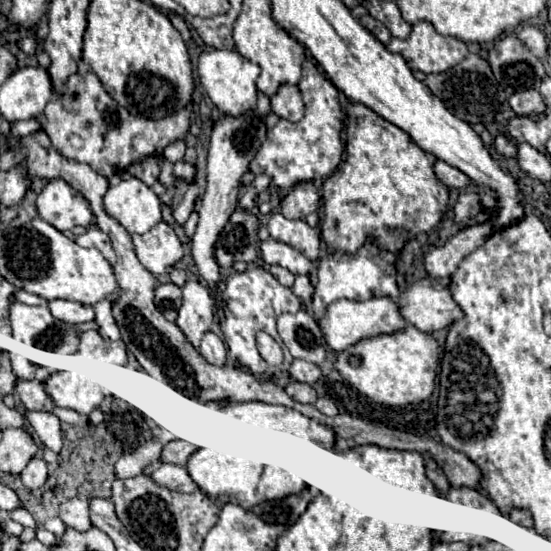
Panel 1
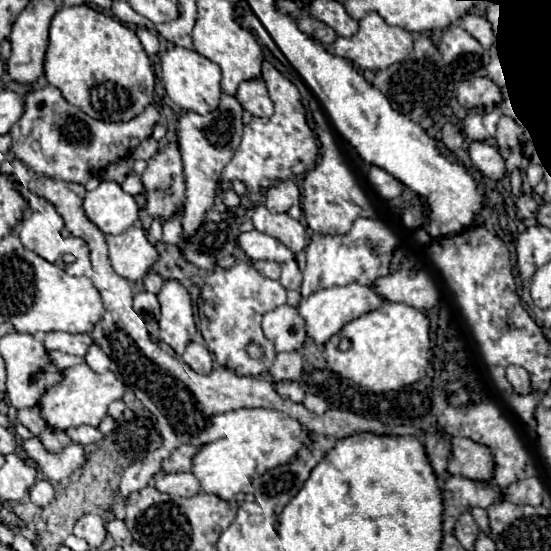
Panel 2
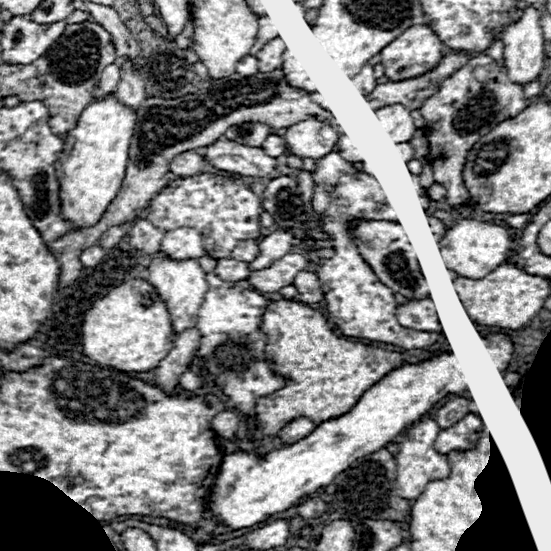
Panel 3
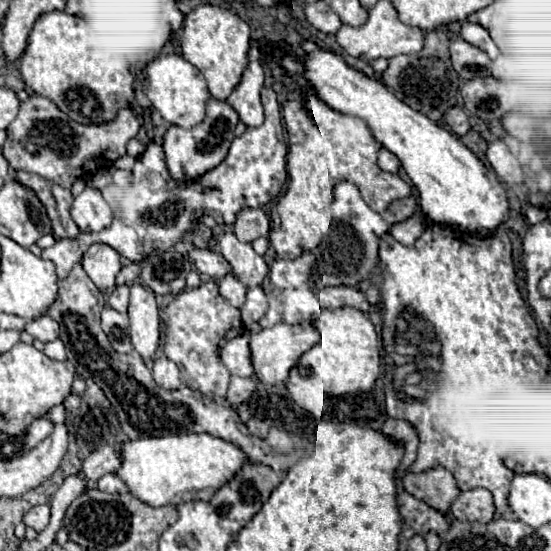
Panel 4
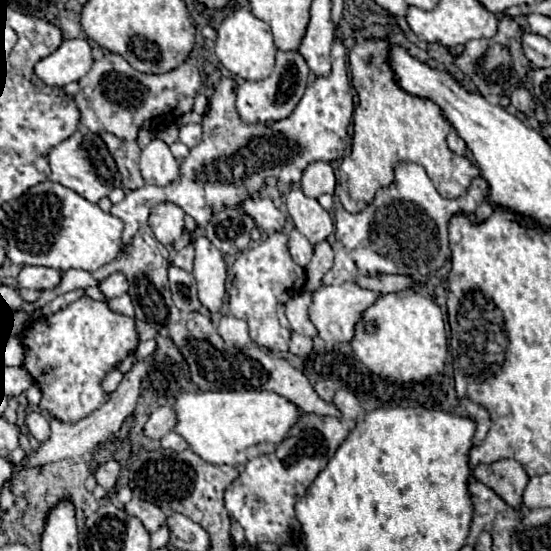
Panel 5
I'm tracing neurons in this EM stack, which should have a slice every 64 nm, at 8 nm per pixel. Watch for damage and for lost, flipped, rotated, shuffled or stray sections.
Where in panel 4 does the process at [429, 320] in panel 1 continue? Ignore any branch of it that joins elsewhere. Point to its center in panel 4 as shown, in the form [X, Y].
[338, 296]

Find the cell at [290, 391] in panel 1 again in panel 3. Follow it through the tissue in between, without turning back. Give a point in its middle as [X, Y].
[111, 238]

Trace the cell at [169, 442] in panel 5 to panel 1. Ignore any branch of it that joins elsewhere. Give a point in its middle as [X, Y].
[176, 478]

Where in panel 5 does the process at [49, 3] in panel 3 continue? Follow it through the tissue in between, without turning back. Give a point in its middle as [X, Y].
[150, 514]

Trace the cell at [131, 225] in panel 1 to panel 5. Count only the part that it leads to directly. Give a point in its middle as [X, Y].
[157, 165]

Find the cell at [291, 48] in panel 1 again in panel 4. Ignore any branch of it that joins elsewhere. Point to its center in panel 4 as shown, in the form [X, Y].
[216, 41]

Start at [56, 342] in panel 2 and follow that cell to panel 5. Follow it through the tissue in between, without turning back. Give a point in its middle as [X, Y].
[116, 285]

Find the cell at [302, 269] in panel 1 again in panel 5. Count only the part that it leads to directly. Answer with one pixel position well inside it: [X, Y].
[268, 216]

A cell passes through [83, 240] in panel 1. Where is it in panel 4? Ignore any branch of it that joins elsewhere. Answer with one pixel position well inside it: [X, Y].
[155, 214]

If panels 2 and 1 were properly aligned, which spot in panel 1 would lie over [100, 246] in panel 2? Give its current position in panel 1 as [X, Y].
[124, 240]

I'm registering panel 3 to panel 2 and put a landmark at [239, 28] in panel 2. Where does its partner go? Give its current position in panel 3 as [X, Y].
[503, 313]

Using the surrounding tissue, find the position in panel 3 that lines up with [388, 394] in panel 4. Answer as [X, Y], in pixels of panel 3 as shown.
[73, 364]

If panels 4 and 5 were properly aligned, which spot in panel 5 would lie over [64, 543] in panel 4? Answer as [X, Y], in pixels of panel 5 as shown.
[131, 498]

